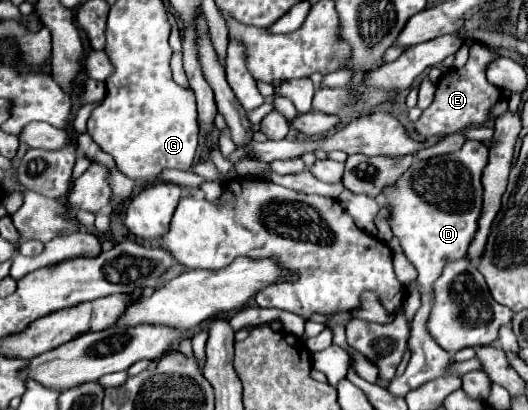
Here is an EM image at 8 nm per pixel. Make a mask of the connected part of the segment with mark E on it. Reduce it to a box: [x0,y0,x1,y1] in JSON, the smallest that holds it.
[416,42,500,138]

